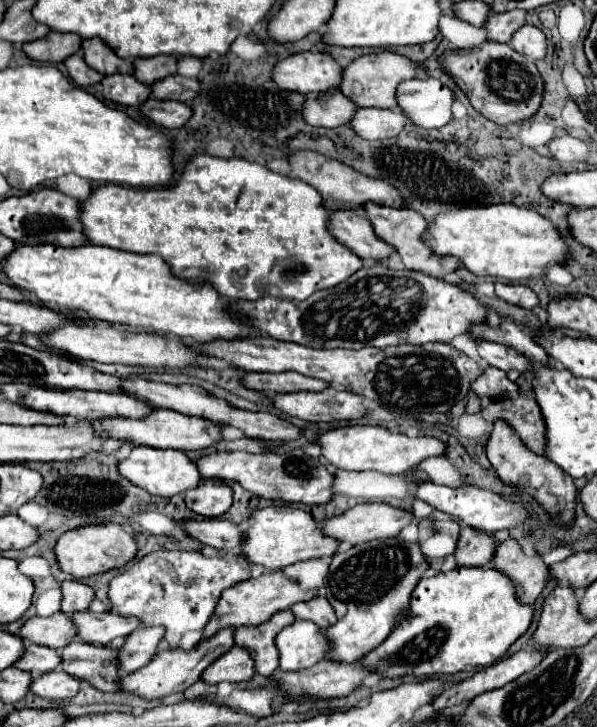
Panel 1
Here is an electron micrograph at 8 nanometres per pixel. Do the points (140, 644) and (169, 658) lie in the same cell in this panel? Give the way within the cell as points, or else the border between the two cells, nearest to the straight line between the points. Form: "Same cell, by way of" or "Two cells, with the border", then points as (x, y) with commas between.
Two cells, with the border (122, 672), (132, 673), (148, 665), (157, 654), (158, 646), (163, 643)

